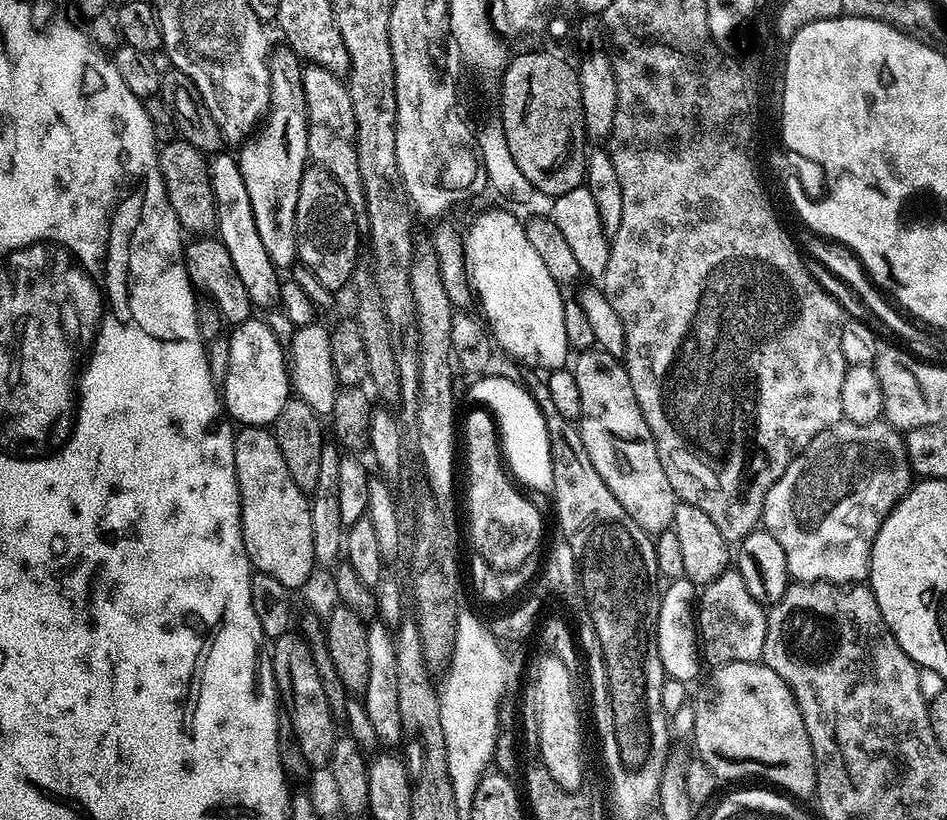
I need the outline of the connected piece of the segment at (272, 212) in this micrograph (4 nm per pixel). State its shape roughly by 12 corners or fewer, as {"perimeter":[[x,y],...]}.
{"perimeter":[[295,52],[270,56],[264,133],[238,152],[254,226],[277,270],[298,260],[310,164]]}

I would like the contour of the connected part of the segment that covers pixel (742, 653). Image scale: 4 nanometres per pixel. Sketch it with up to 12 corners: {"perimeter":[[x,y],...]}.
{"perimeter":[[742,574],[698,592],[709,665],[759,661],[768,614]]}

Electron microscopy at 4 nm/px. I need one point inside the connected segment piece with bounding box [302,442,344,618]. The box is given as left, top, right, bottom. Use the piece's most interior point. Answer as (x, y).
(327, 529)

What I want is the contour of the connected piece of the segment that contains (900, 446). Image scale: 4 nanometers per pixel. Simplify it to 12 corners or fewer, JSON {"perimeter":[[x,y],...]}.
{"perimeter":[[887,423],[817,434],[764,499],[805,584],[864,582],[913,483]]}

